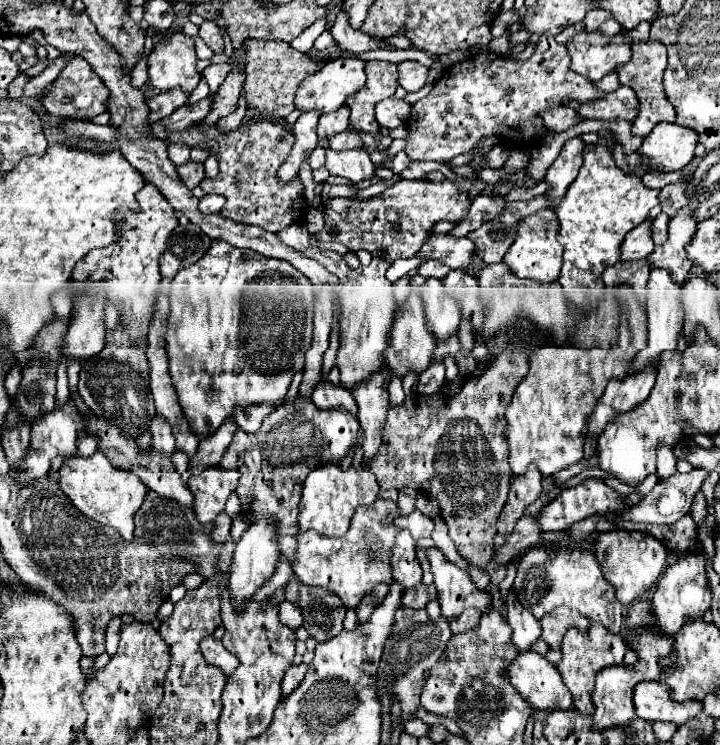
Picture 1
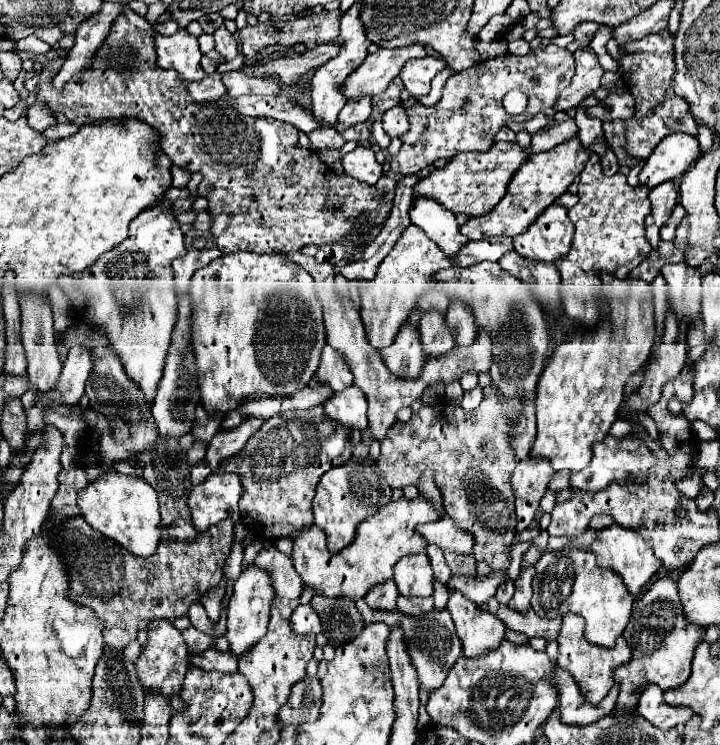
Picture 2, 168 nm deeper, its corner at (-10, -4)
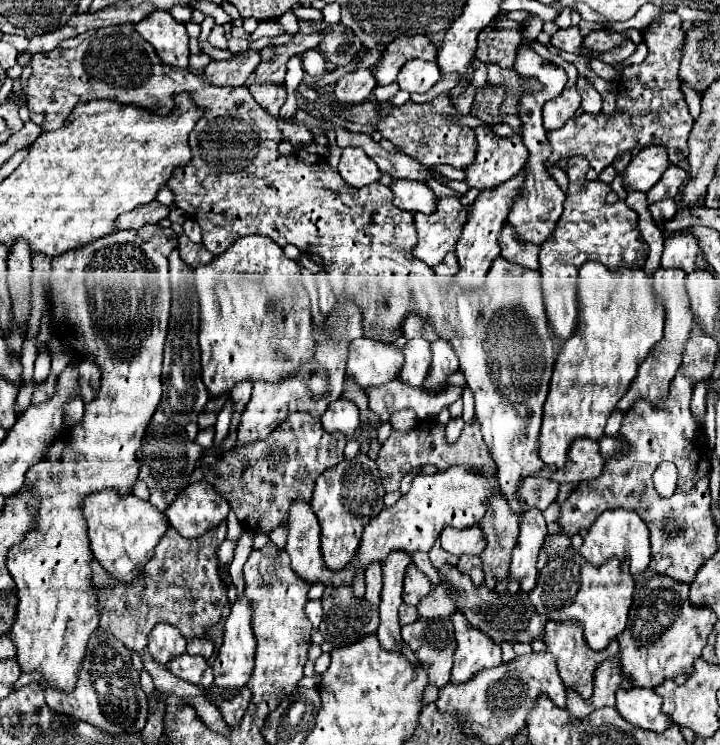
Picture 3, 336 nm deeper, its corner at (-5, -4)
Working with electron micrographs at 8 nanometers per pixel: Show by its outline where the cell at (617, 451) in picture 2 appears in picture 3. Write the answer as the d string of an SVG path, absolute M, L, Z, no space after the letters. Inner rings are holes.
M573 440L569 446L569 462L563 470L557 470L551 478L557 482L583 482L601 476L603 456L599 454L599 444L595 440Z

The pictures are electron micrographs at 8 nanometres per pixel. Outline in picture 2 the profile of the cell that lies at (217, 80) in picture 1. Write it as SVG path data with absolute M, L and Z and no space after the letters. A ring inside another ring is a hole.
M230 70L222 76L222 82L228 90L230 98L238 98L244 94L278 94L278 84L272 80L254 78L242 70Z

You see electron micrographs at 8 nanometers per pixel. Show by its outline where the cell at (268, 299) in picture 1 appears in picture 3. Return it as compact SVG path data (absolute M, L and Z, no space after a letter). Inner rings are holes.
M245 236L233 242L213 262L195 268L195 288L201 306L201 366L203 382L213 398L229 392L237 382L257 378L263 382L281 382L313 356L313 322L309 314L309 296L301 282L301 266L287 258L285 252L265 236Z

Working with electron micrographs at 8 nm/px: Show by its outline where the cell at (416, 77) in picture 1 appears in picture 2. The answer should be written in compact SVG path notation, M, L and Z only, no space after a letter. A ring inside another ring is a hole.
M424 56L418 60L408 60L400 72L404 88L414 96L426 96L430 92L430 82L432 78L446 66L444 60L434 58L434 56Z

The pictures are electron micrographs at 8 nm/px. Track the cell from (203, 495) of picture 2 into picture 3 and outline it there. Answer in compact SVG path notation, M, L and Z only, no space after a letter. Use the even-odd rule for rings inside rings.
M195 482L169 504L165 516L185 538L197 538L227 518L229 504L207 482Z

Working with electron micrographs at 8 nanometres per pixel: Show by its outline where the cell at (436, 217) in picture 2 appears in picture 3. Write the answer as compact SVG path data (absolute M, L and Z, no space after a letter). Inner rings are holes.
M393 178L389 184L393 192L393 204L401 210L419 210L419 212L433 212L435 210L435 194L433 190L417 180L405 180L405 178Z

